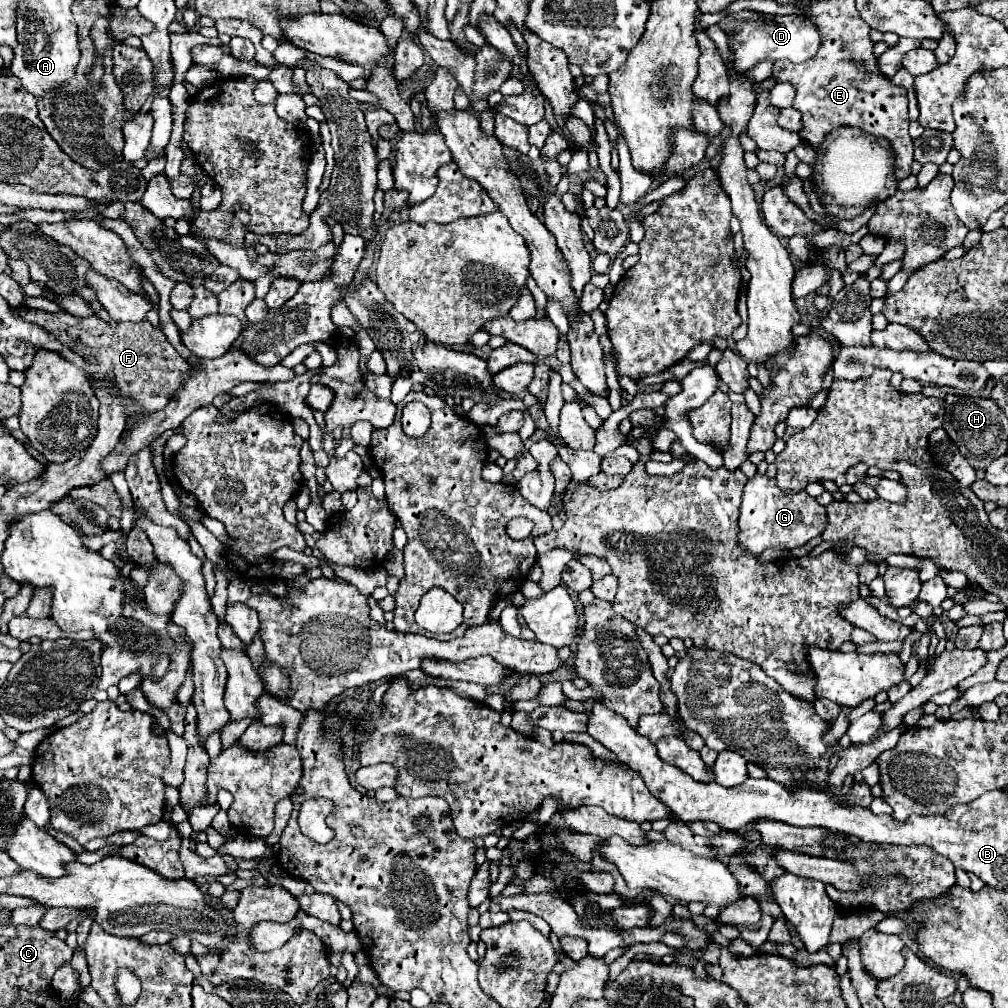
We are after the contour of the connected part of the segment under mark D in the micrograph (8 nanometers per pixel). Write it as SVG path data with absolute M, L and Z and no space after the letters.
M742 9L738 13L726 15L718 27L732 39L734 67L738 73L754 69L764 59L788 59L792 63L802 63L814 57L820 45L820 35L814 23L800 15L766 15L752 9Z

